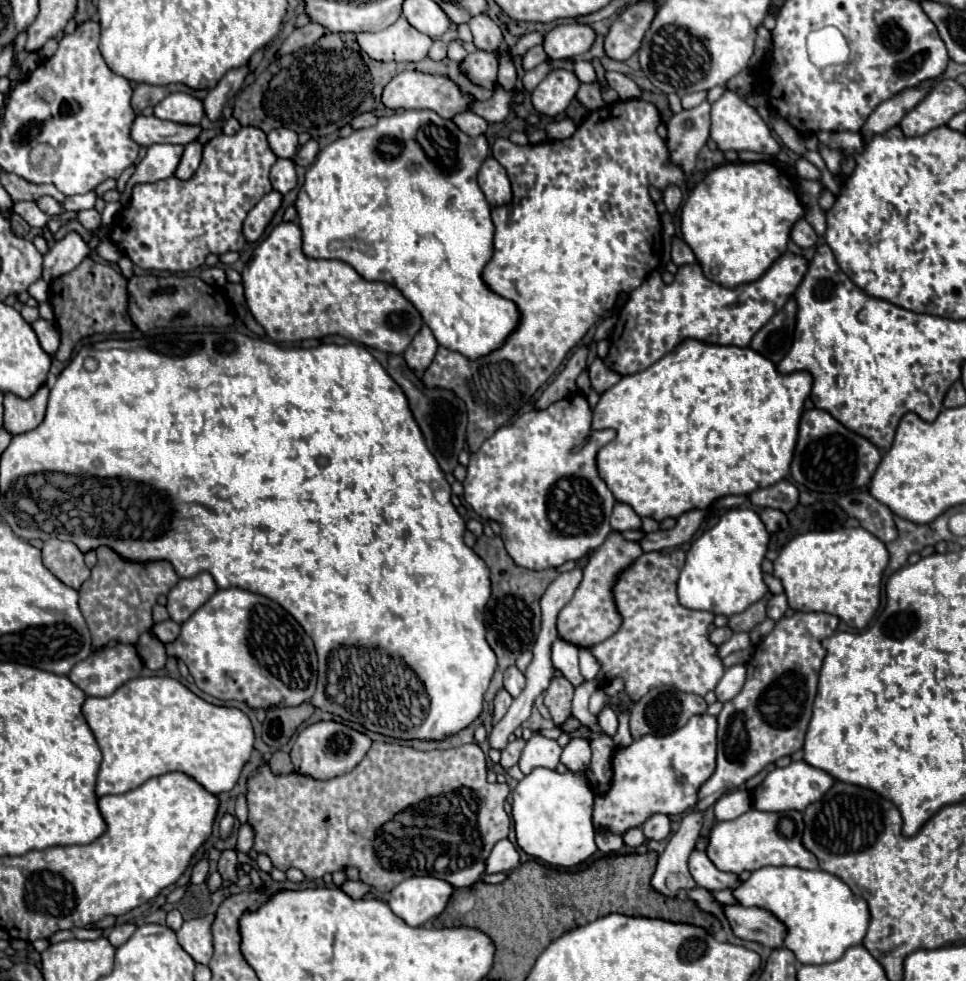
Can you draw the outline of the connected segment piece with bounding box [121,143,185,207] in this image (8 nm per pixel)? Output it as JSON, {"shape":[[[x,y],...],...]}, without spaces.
{"shape":[[[151,145],[147,149],[147,155],[143,157],[143,161],[135,167],[135,173],[129,177],[129,181],[125,186],[121,204],[125,207],[131,197],[132,189],[139,183],[155,183],[161,179],[169,179],[173,177],[181,155],[183,155],[183,145]]]}

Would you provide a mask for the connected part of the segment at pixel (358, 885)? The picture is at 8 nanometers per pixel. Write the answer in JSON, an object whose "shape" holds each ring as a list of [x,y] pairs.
{"shape":[[[345,881],[345,885],[341,887],[351,899],[361,899],[365,895],[365,891],[369,891],[369,885],[361,883],[361,881]]]}

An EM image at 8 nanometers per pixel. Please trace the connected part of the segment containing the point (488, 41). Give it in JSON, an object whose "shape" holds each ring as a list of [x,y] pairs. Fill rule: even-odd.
{"shape":[[[485,13],[485,15],[473,15],[473,19],[469,19],[469,27],[471,27],[471,33],[475,37],[475,45],[477,49],[483,49],[483,51],[495,51],[499,45],[501,45],[501,29],[499,25]]]}

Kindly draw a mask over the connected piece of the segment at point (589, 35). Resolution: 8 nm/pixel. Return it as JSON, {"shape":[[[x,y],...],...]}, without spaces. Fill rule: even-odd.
{"shape":[[[559,25],[545,35],[545,53],[549,59],[575,59],[591,49],[595,31],[589,25]]]}

